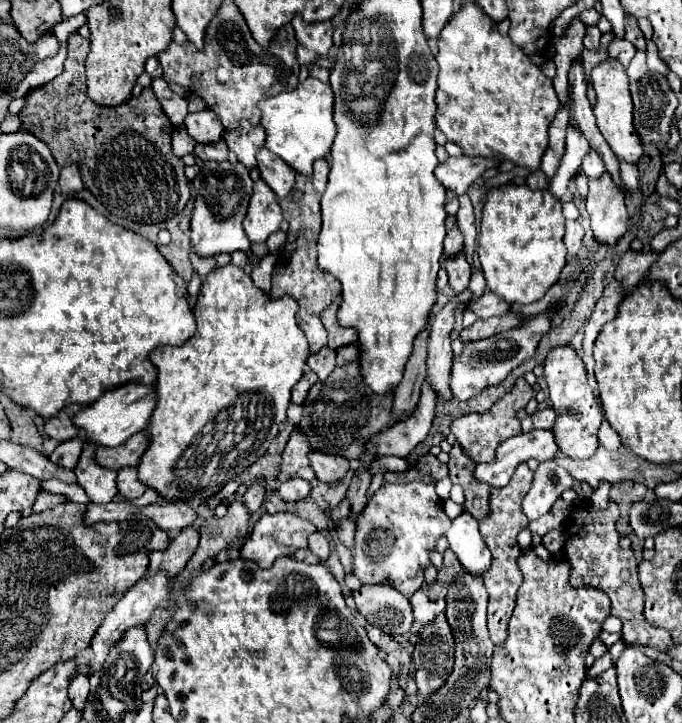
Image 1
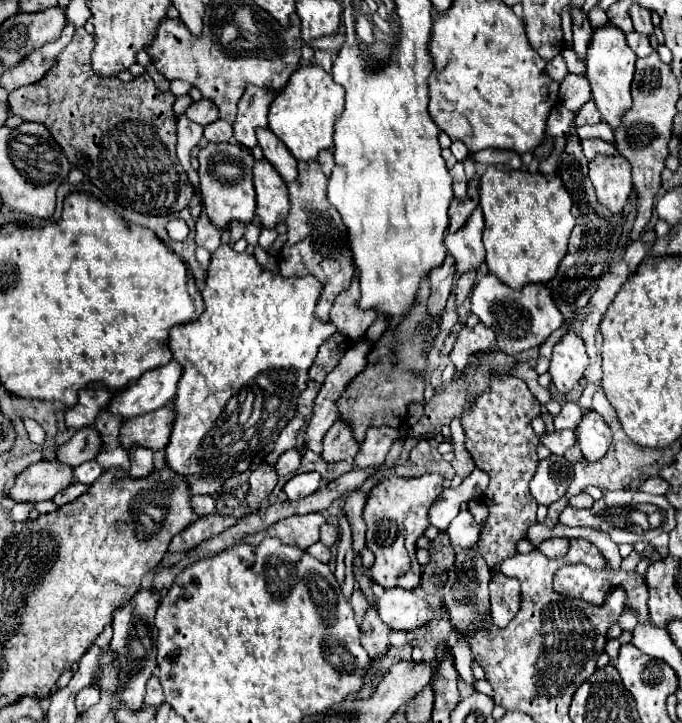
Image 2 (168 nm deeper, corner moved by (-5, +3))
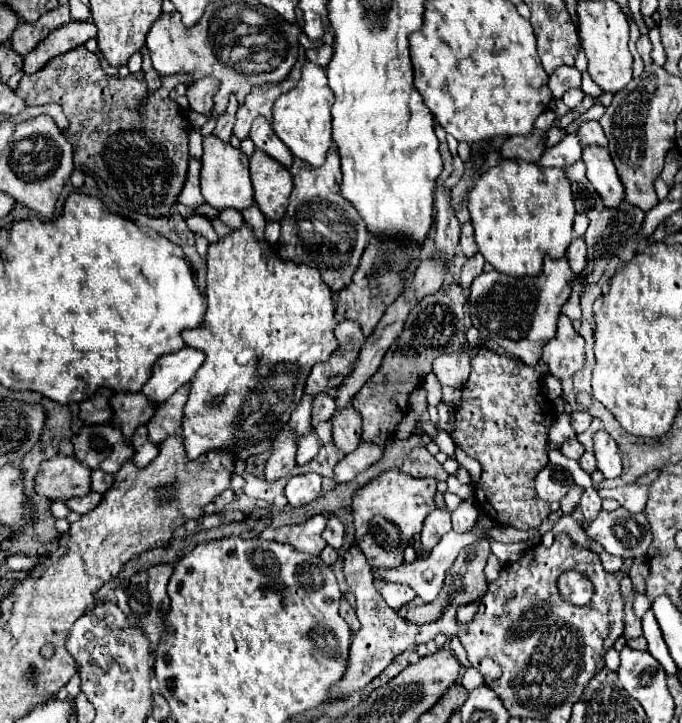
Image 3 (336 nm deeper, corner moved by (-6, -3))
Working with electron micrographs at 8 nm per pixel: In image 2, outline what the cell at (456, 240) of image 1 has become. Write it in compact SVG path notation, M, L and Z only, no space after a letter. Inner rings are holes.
M469 186L469 192L465 198L453 198L453 204L449 208L449 232L457 232L465 220L469 218L469 214L477 208L479 204L479 198L477 198L477 192L473 186Z

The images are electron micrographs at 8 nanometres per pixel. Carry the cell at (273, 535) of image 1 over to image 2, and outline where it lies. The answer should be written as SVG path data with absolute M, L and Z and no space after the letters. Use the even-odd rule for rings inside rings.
M319 512L305 514L305 516L291 516L275 522L273 534L281 538L285 544L293 544L307 550L309 546L319 542L319 526L323 522L325 518Z

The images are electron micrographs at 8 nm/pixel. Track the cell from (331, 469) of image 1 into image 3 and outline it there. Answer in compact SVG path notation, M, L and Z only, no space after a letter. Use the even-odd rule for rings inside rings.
M352 406L332 416L332 440L334 446L344 454L358 448L360 434L362 434L362 420L358 418L358 412L352 410Z

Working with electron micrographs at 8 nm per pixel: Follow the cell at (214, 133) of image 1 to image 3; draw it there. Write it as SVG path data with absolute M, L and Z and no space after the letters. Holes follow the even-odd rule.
M202 78L200 82L194 82L194 86L188 86L188 100L190 100L190 110L210 118L214 110L214 90L218 90L218 82L214 78Z

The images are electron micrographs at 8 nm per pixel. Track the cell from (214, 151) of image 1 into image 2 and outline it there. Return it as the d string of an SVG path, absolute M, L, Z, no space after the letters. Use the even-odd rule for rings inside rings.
M219 118L219 120L215 120L213 124L205 126L203 136L205 136L209 142L229 142L231 136L233 136L233 128L231 128L229 122L225 122L225 120Z

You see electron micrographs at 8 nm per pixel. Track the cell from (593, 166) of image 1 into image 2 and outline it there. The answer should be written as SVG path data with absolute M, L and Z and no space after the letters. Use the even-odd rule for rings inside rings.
M587 138L581 140L583 146L583 154L591 160L595 154L615 154L615 146L611 142L605 142L601 138Z

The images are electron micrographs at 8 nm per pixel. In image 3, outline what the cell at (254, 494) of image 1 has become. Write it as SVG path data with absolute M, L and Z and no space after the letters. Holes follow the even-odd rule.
M316 432L300 438L298 440L298 450L296 450L296 464L298 466L308 464L318 454L318 448L320 448L320 440L318 440Z

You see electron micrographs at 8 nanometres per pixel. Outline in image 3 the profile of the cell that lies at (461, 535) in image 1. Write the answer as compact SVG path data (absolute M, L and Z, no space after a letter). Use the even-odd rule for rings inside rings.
M474 498L464 500L462 506L456 512L452 512L452 526L460 534L470 532L474 528L476 520L478 520L478 508L476 508L476 500Z

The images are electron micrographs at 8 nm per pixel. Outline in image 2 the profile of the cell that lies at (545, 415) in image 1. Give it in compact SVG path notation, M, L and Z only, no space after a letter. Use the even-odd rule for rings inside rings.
M567 402L567 404L563 404L561 412L553 418L553 424L557 430L565 430L565 428L575 430L577 424L581 422L581 416L583 416L583 410L579 408L579 404Z

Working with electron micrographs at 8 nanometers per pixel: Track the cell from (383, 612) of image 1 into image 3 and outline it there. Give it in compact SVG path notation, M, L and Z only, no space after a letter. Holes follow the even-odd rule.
M442 592L438 596L438 600L424 604L424 606L408 606L406 608L406 620L412 624L426 624L426 622L434 622L442 616L442 612L448 606L448 598L446 592Z

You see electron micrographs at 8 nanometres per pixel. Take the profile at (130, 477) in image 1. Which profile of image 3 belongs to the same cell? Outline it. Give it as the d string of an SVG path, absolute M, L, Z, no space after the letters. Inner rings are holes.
M140 426L134 436L132 436L132 446L134 446L134 456L132 456L132 462L138 466L138 468L144 468L148 466L156 456L158 456L158 446L154 446L152 442L148 442L146 438L146 428Z

